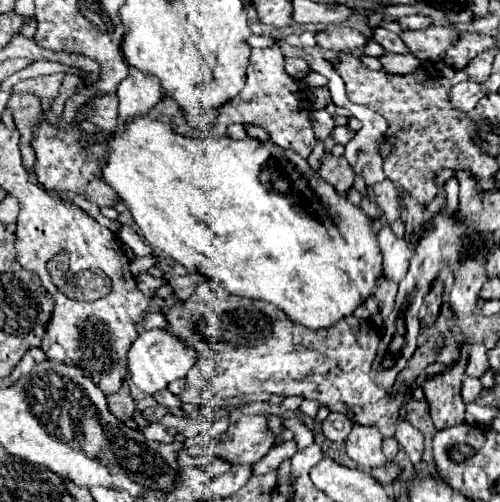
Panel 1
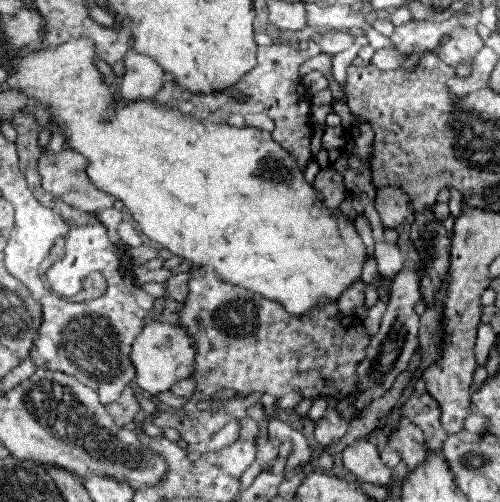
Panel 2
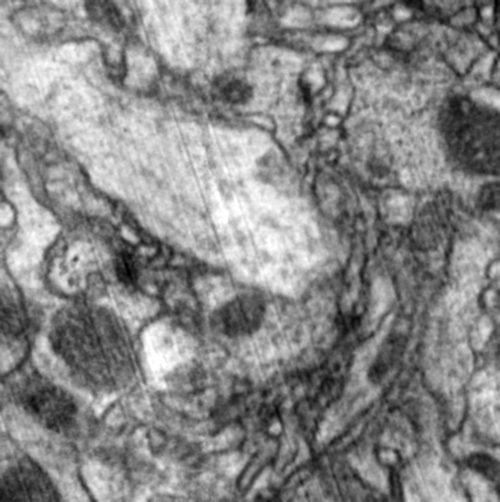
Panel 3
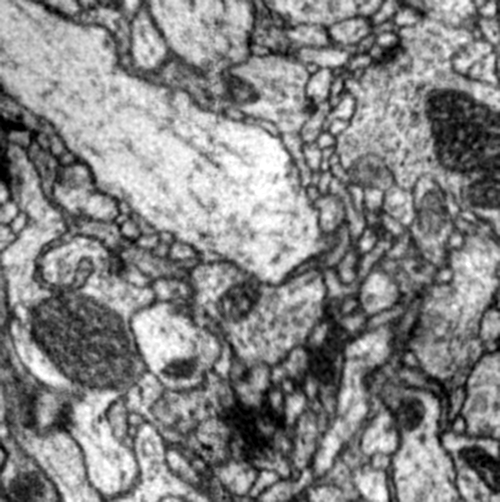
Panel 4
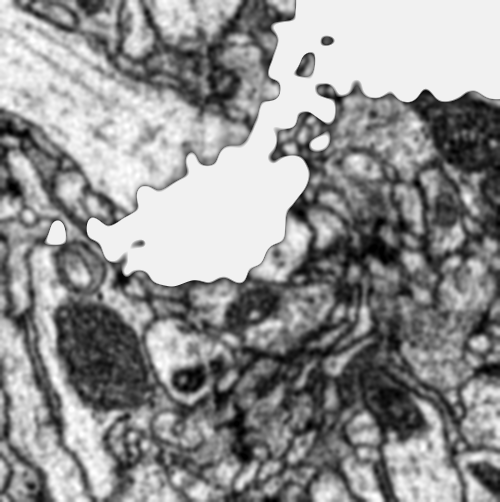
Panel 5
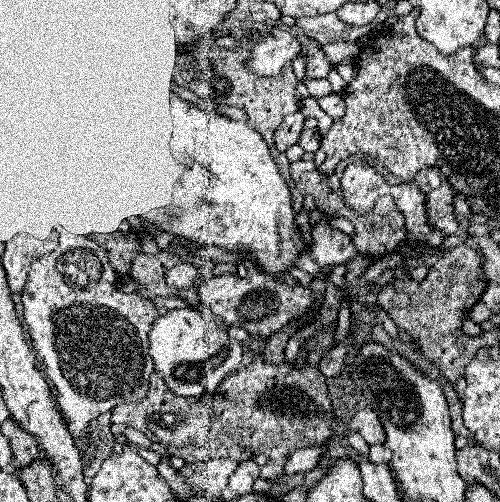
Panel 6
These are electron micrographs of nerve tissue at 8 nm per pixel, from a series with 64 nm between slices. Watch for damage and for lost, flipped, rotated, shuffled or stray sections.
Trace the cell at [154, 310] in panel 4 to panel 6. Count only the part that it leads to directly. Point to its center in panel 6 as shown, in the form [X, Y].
[193, 354]

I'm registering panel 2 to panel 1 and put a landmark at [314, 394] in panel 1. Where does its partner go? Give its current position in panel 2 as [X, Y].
[303, 398]

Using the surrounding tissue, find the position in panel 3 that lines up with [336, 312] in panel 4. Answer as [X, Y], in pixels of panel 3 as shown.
[346, 318]

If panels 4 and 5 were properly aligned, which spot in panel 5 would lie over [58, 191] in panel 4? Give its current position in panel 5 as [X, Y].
[56, 188]

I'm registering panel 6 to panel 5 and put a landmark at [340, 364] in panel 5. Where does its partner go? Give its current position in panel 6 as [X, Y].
[342, 362]

